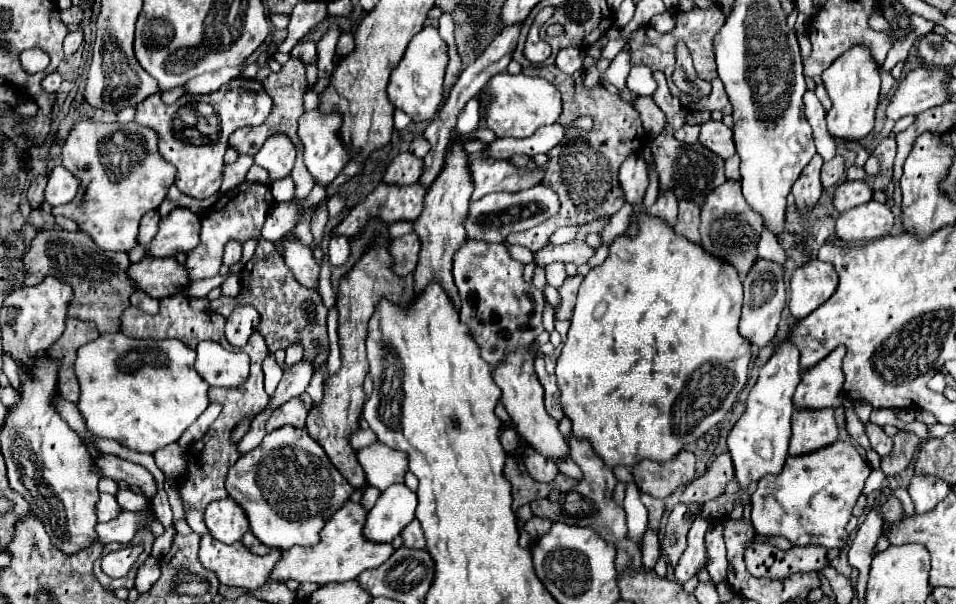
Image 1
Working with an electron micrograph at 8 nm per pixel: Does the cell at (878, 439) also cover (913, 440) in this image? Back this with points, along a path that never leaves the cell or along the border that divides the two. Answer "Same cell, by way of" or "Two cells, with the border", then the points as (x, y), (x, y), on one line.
Two cells, with the border (882, 458), (884, 456), (889, 455), (889, 453), (892, 451), (892, 437)

